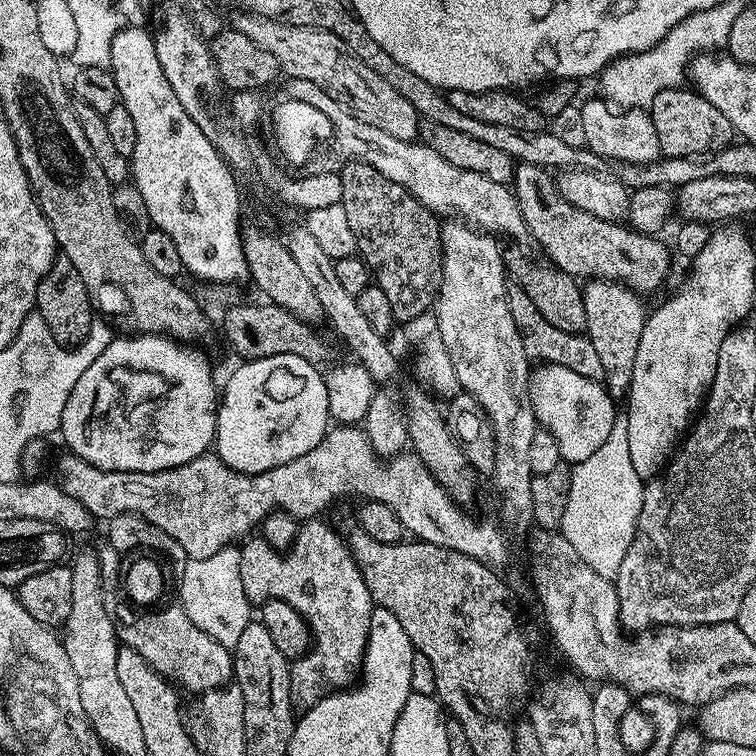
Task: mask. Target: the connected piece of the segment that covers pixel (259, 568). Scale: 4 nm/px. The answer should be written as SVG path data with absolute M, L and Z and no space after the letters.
M320 518L303 521L297 527L294 542L286 549L286 554L279 548L272 548L263 538L245 539L240 548L240 583L242 590L246 590L246 599L256 606L265 600L286 602L308 623L311 643L320 647L320 652L309 650L290 664L290 703L300 714L333 692L347 690L357 683L364 667L364 651L368 645L374 607L370 590L348 549L347 539L322 521Z

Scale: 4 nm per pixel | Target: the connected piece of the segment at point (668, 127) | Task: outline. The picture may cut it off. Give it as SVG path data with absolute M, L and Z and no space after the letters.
M688 86L659 92L652 99L650 115L658 134L658 146L666 156L705 156L707 152L722 150L734 140L726 114L722 114L718 106L710 106L704 96Z

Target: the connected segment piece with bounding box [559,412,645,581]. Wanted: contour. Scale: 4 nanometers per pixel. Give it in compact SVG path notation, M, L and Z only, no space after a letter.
M617 413L606 442L582 462L571 467L570 494L566 498L566 514L562 514L559 531L578 550L578 558L602 574L602 578L615 581L622 558L634 542L638 514L642 514L645 481L640 480L630 459L629 416Z

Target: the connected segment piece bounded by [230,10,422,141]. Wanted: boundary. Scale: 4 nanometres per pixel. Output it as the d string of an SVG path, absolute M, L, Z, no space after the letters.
M236 10L233 13L232 20L230 16L231 31L246 34L246 38L262 46L262 50L270 50L270 54L278 58L280 71L285 77L314 82L354 118L389 133L393 138L409 141L417 139L422 117L416 113L414 106L410 106L410 102L406 102L406 98L402 98L402 94L398 94L398 90L394 90L394 86L390 86L382 74L370 70L362 58L353 54L346 42L338 38L338 34L317 28L286 26L286 22L281 20L258 18L258 14L249 12Z

